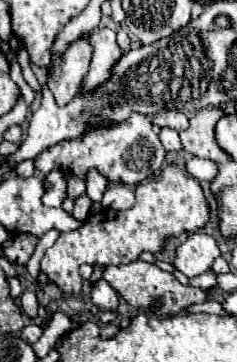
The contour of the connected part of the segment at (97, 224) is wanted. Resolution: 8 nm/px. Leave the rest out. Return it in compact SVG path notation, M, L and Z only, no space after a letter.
M166 165L158 175L136 185L136 205L126 211L102 209L88 215L86 221L74 231L60 233L58 241L46 251L40 269L48 275L52 283L60 287L66 295L78 295L82 291L80 267L84 263L94 263L100 267L132 263L142 251L160 253L162 247L182 233L194 233L210 223L210 207L204 189L198 179L188 175L178 165Z

